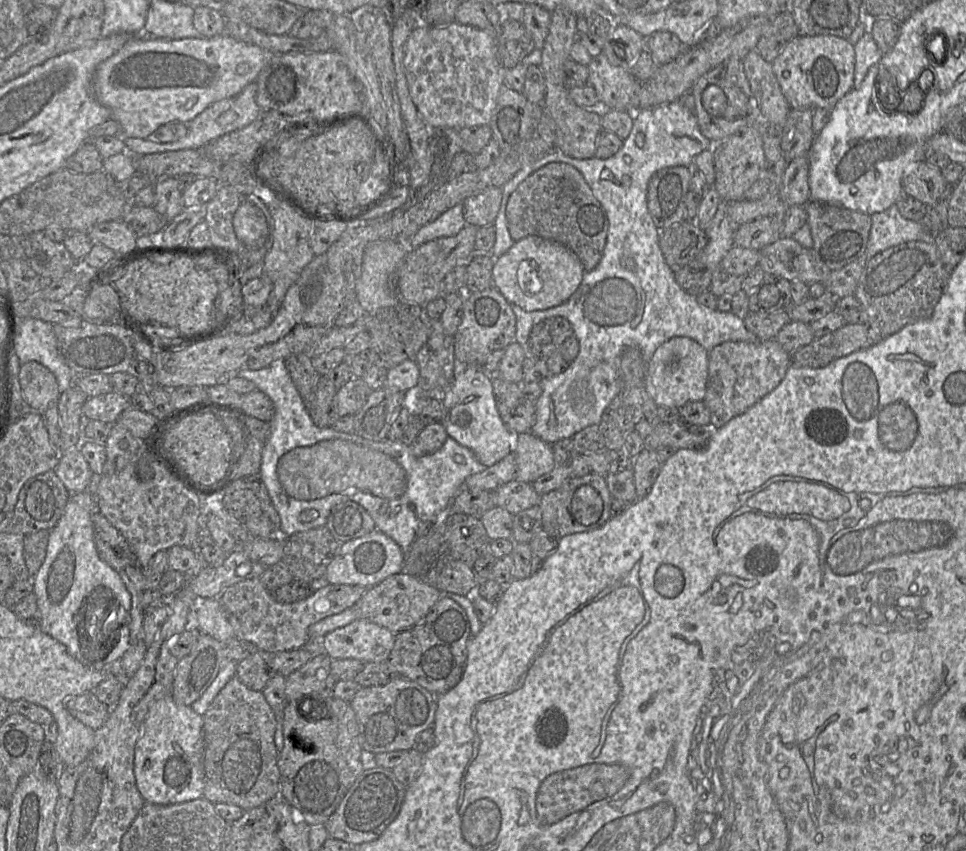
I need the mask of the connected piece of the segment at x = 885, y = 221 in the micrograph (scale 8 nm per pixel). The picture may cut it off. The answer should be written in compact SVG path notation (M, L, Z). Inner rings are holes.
M893 204L883 212L871 216L872 225L866 246L865 257L872 258L890 247L909 241L933 241L934 235L921 222L904 218Z

